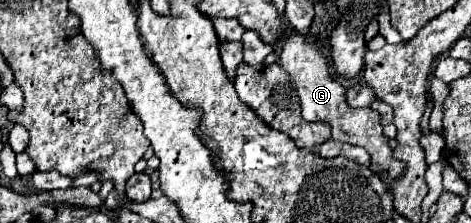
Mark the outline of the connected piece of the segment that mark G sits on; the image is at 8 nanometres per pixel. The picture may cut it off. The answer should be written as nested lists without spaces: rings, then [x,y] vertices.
[[[299,33],[287,35],[285,43],[283,43],[279,65],[291,75],[291,81],[297,85],[297,93],[301,99],[305,121],[329,123],[333,129],[335,141],[365,147],[371,155],[371,163],[375,163],[387,171],[387,179],[393,181],[393,179],[399,179],[399,175],[403,175],[406,164],[393,157],[391,147],[389,147],[389,139],[385,139],[383,127],[379,123],[381,115],[377,111],[373,111],[371,107],[351,109],[345,103],[345,87],[331,75],[329,63],[323,57],[323,53],[317,49],[317,45],[311,41],[311,35],[299,35]]]

